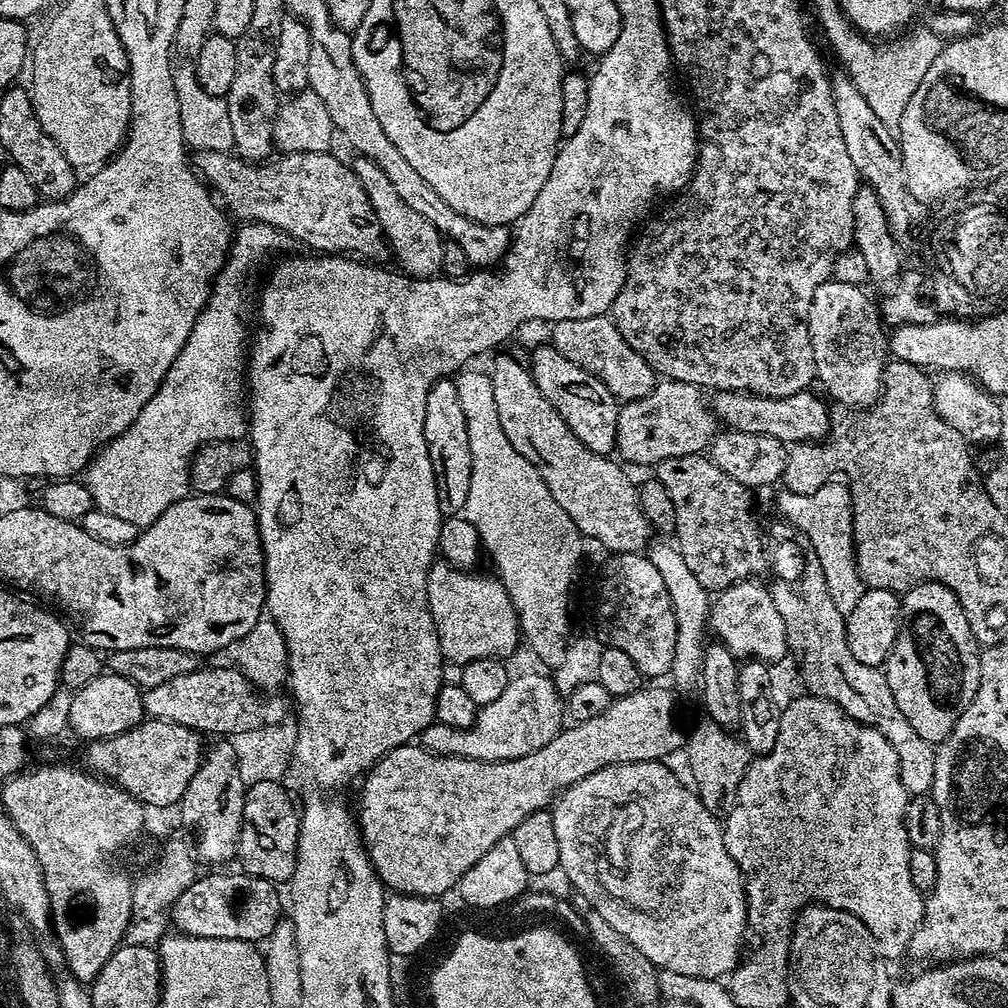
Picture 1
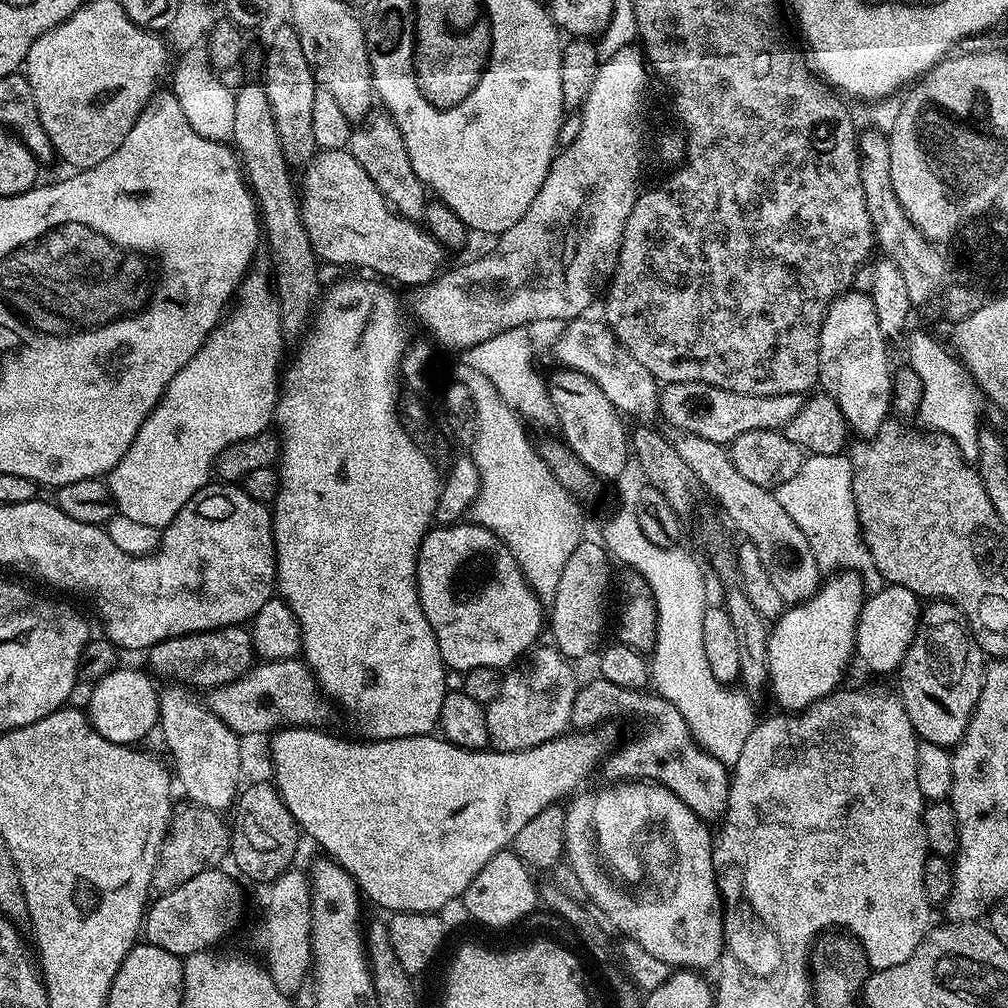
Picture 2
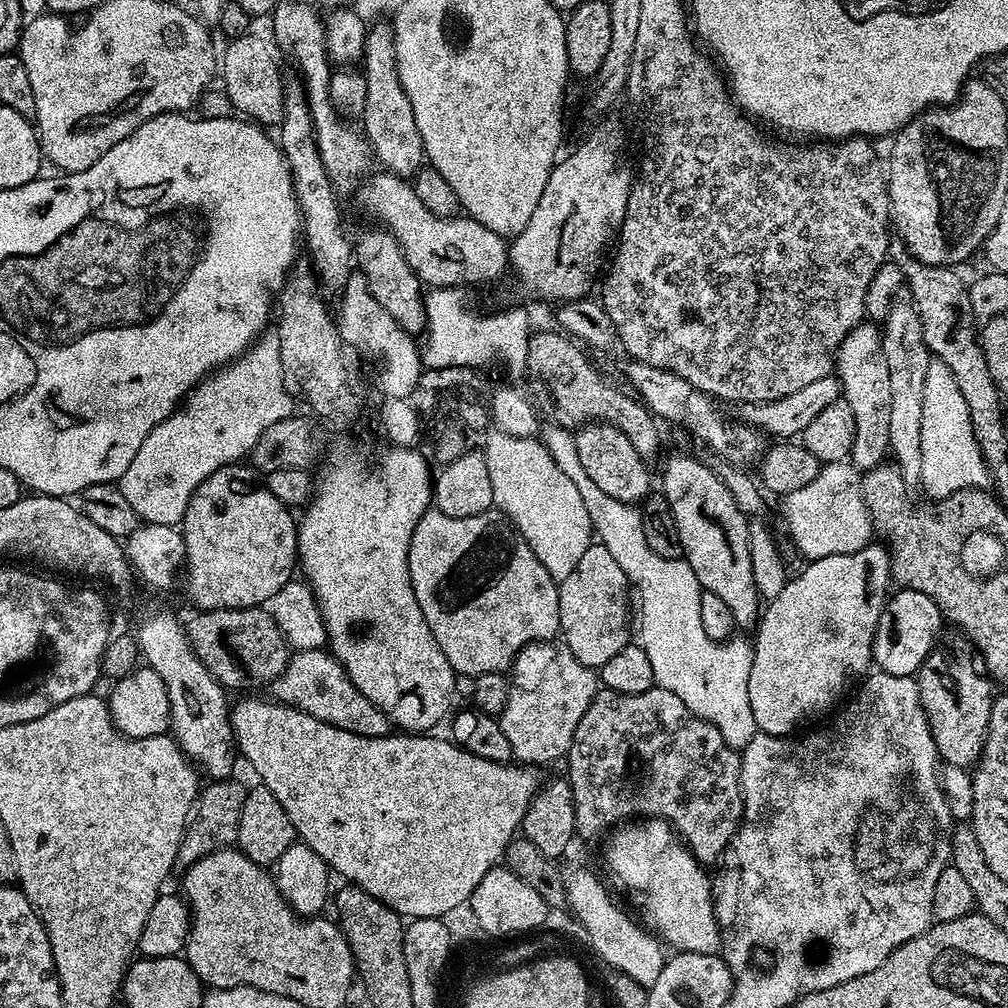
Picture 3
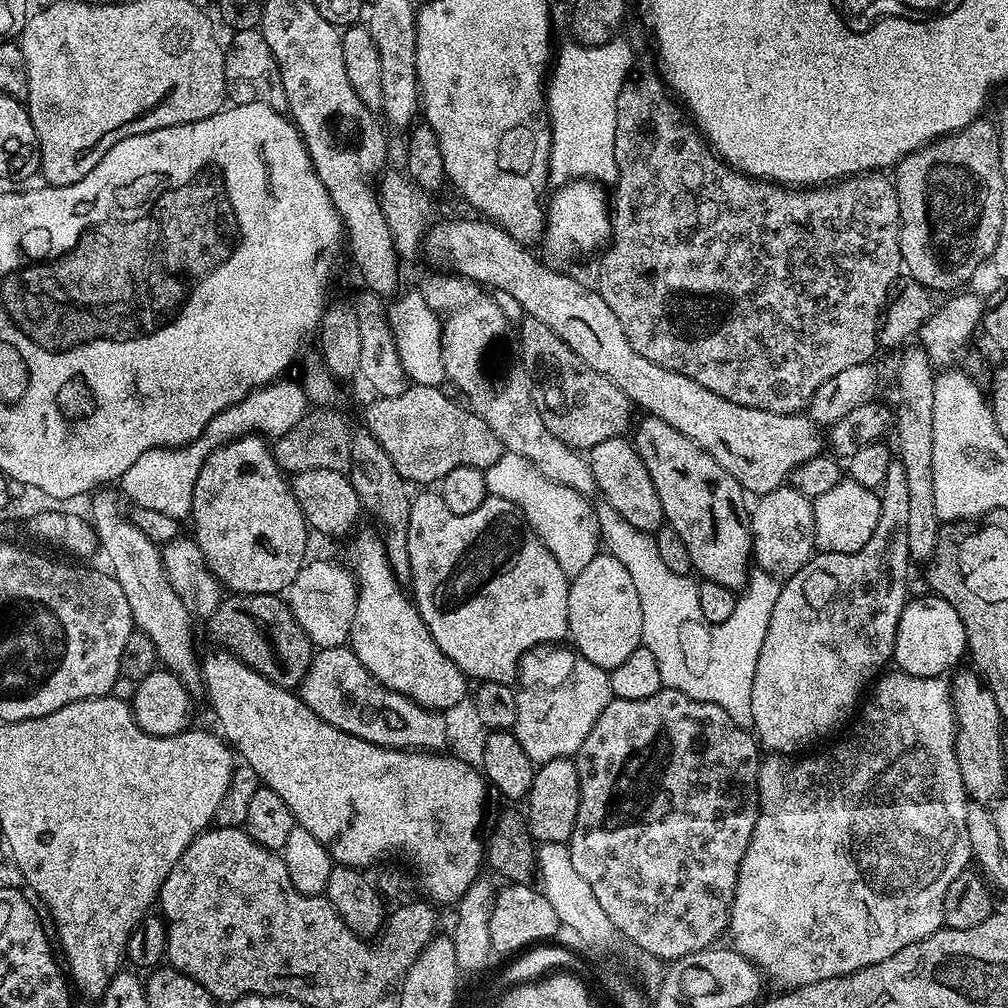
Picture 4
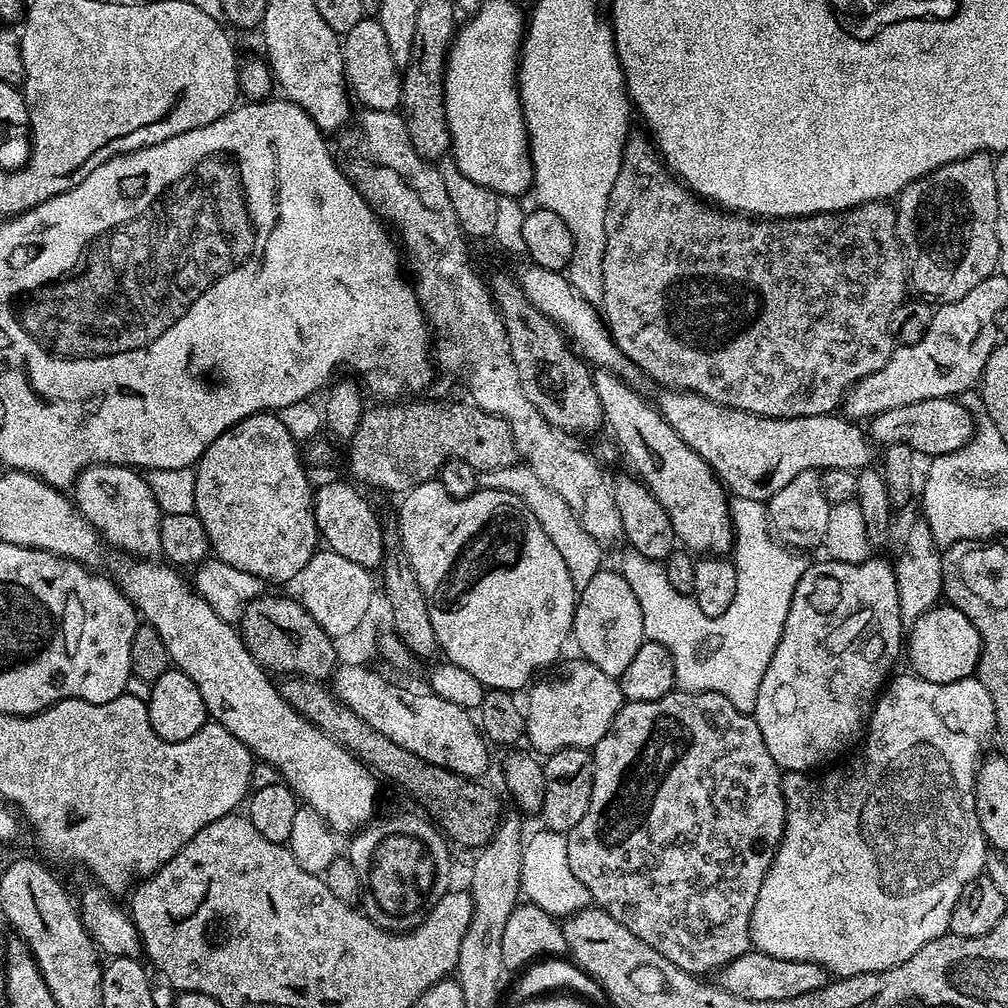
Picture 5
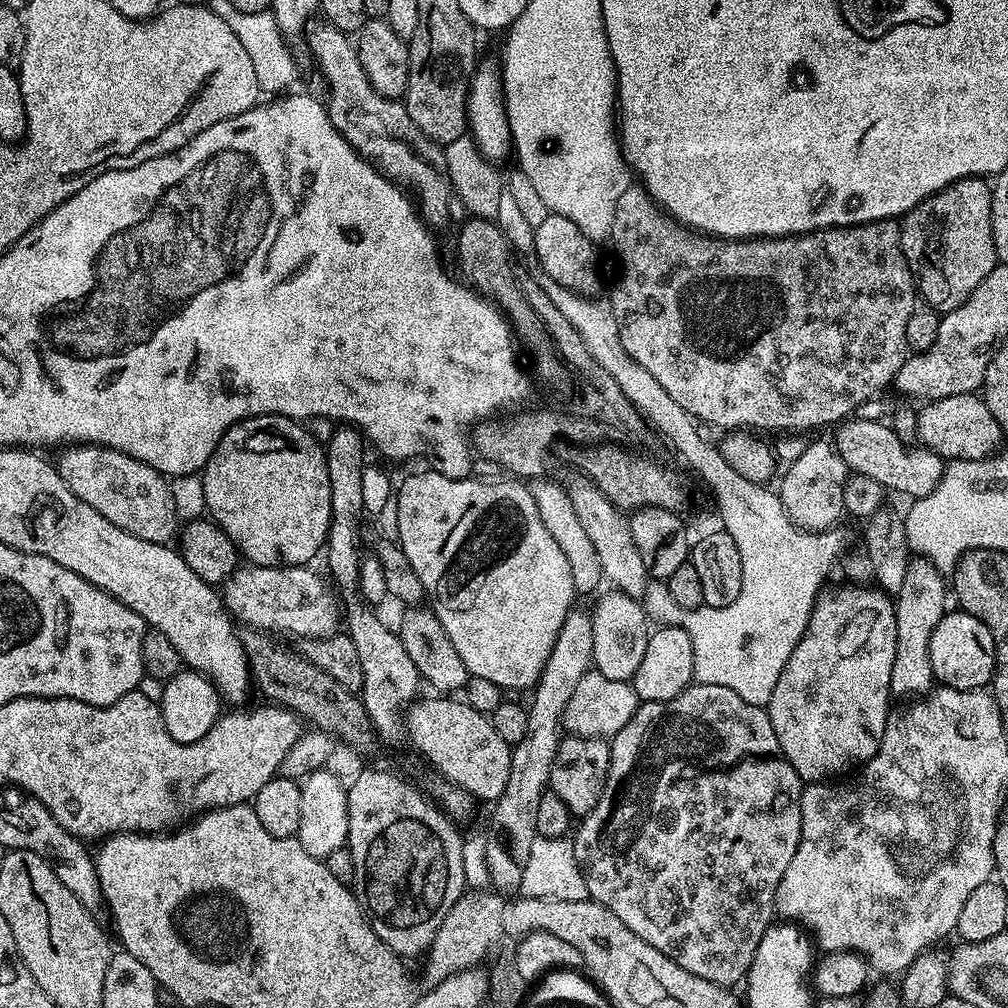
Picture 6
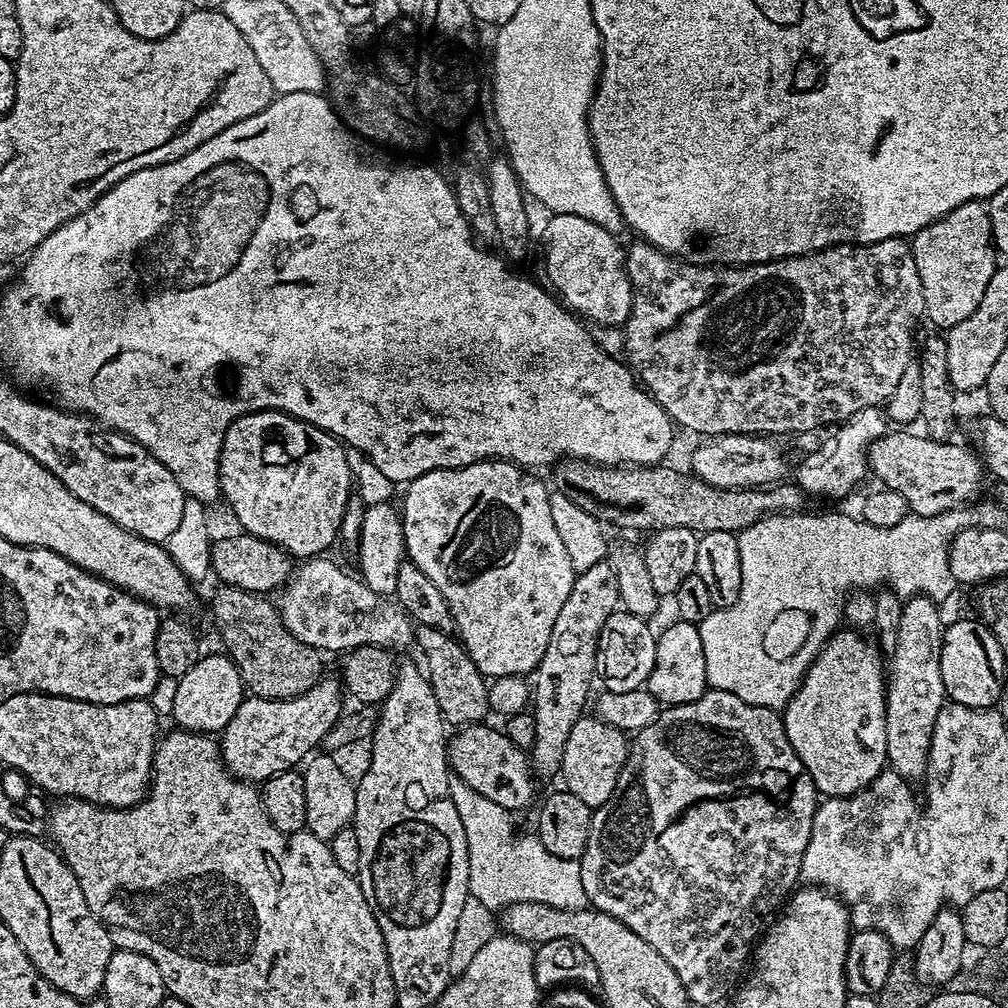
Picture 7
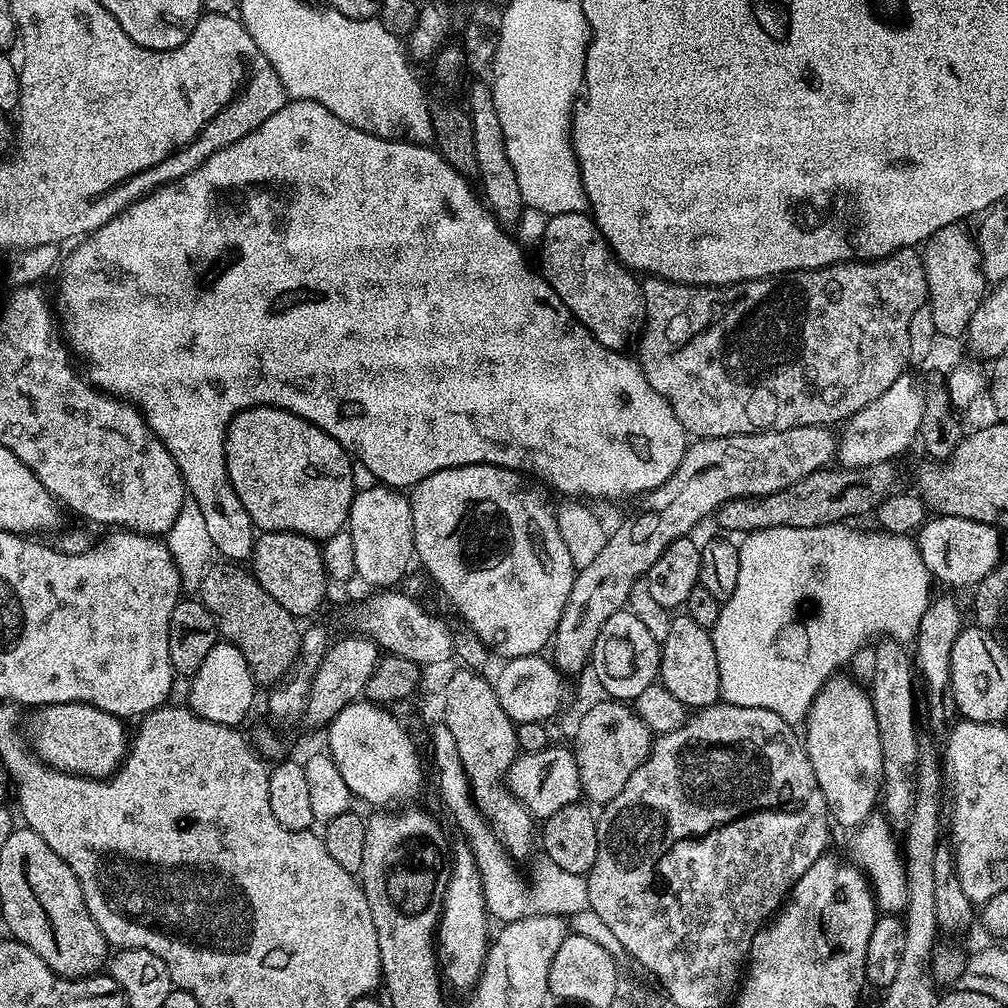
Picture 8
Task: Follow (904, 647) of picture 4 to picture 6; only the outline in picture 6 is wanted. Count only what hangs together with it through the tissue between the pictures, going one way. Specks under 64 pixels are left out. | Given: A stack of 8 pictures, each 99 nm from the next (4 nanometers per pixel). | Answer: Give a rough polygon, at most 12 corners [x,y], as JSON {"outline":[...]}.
{"outline":[[945,611],[930,634],[941,685],[980,690],[996,672],[990,630]]}

